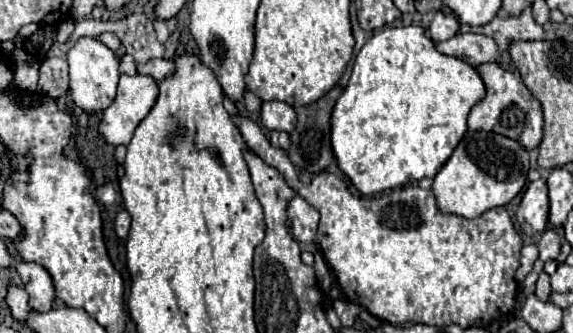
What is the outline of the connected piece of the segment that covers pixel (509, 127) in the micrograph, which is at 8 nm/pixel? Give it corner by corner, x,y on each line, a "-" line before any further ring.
483,63
477,67
477,73
481,75
485,83
485,97
471,109
467,125
471,131
493,131
499,135
505,135
509,139
519,141
525,149
533,149
539,145
543,135
543,117
541,117
541,105
533,99
529,89
523,85
521,77
503,69
499,63

